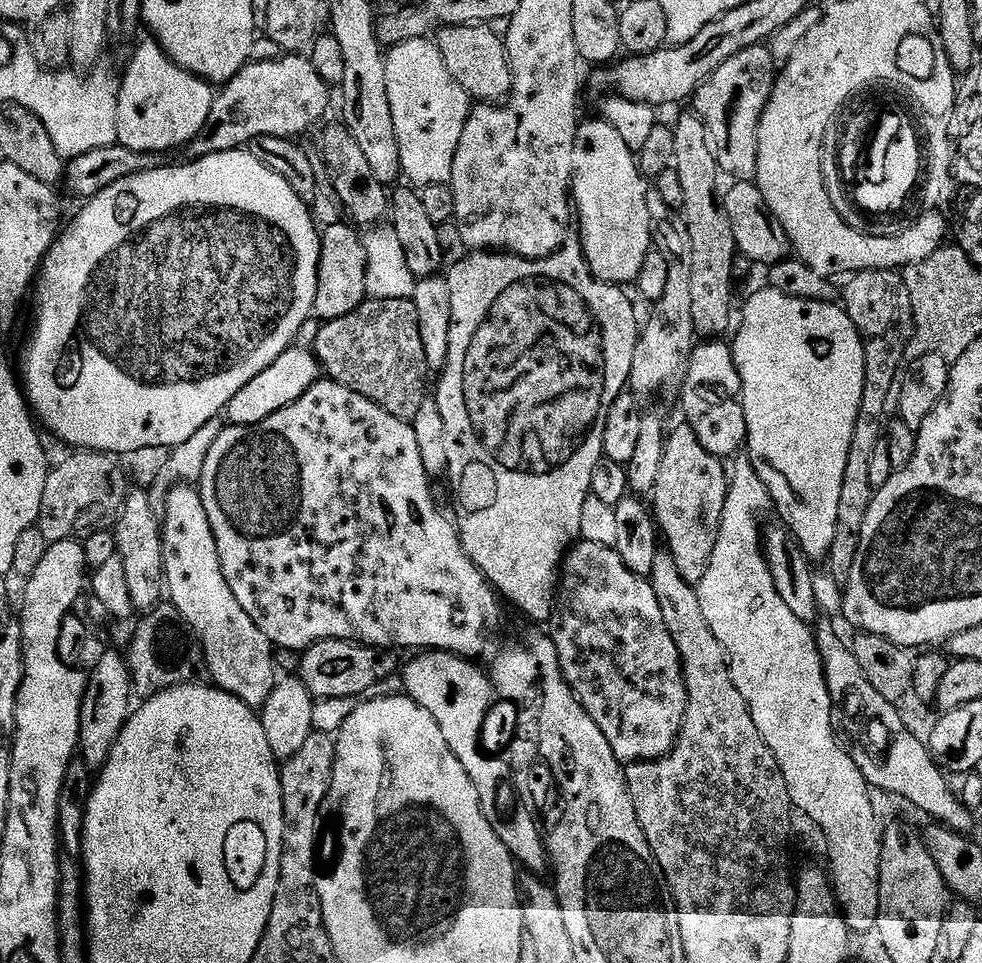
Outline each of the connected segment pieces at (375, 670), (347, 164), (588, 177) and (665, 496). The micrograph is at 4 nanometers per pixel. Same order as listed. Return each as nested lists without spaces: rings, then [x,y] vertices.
[[[318,640],[304,649],[299,657],[298,675],[312,692],[313,697],[324,700],[344,700],[347,696],[363,697],[379,680],[397,675],[397,653],[392,650],[377,651],[367,644],[353,644],[351,640]]]
[[[342,122],[332,124],[324,132],[324,157],[322,163],[326,169],[327,179],[332,179],[332,188],[340,199],[340,204],[349,212],[351,223],[356,226],[376,226],[385,219],[389,211],[390,192],[385,184],[378,182],[362,155],[354,134]]]
[[[603,118],[588,120],[576,129],[574,142],[573,182],[571,186],[572,202],[576,211],[576,220],[580,222],[578,243],[584,249],[584,256],[592,275],[597,280],[607,280],[609,284],[631,285],[640,277],[642,262],[646,262],[649,252],[654,248],[654,225],[648,212],[646,199],[646,180],[640,173],[637,157],[622,142],[618,130],[610,126]]]
[[[673,427],[662,454],[662,470],[658,473],[656,489],[650,494],[656,527],[676,560],[682,578],[694,586],[699,586],[702,578],[706,578],[718,542],[722,510],[730,487],[730,472],[724,469],[724,464],[721,457],[710,454],[706,446],[698,442],[698,434],[694,434],[692,428]]]

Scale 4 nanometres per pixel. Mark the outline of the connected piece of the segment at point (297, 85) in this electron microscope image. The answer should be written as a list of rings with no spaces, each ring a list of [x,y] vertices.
[[[284,54],[278,60],[258,60],[247,64],[234,79],[215,93],[212,109],[206,118],[206,126],[186,146],[189,161],[200,160],[210,154],[234,152],[251,145],[254,138],[263,136],[287,136],[300,138],[307,128],[312,128],[328,112],[330,85],[318,76],[309,57],[304,54]]]

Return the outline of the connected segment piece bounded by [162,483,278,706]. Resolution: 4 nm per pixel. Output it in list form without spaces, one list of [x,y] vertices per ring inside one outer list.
[[[191,483],[177,484],[163,504],[164,575],[170,603],[195,630],[204,649],[206,668],[216,679],[215,687],[232,693],[244,704],[262,706],[278,683],[276,660],[272,657],[274,645],[254,626],[254,618],[238,606],[238,598],[234,598],[234,590],[222,574],[214,530],[210,530],[210,518],[206,518],[199,491]]]

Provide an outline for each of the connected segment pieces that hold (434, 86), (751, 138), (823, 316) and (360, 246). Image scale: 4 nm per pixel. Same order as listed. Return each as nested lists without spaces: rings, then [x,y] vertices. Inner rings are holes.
[[[431,39],[402,42],[387,49],[384,65],[386,94],[390,94],[390,114],[394,114],[394,134],[398,134],[401,173],[405,177],[409,176],[413,180],[411,183],[416,186],[448,184],[454,170],[454,154],[458,150],[458,142],[470,111],[468,92],[462,90],[458,82],[454,82],[454,74],[446,70],[446,62],[442,62],[442,54]]]
[[[755,44],[730,58],[730,62],[722,62],[706,82],[696,91],[694,97],[694,112],[703,120],[708,131],[709,142],[712,144],[713,154],[716,155],[719,171],[736,182],[752,182],[756,179],[758,166],[758,126],[762,114],[772,96],[772,88],[776,84],[778,66],[772,57],[771,47],[764,44]]]
[[[764,286],[744,304],[744,317],[739,317],[740,329],[736,332],[736,341],[731,341],[732,356],[736,359],[738,374],[742,382],[744,413],[746,414],[746,456],[752,461],[756,480],[766,486],[771,503],[776,503],[776,512],[782,523],[794,534],[809,561],[823,561],[834,542],[834,530],[838,530],[838,498],[842,495],[842,474],[846,474],[846,458],[850,454],[850,442],[854,438],[854,426],[862,402],[864,389],[864,344],[860,340],[854,322],[850,322],[847,312],[836,302],[823,300],[799,300],[790,298],[778,290]]]
[[[348,222],[332,224],[328,229],[323,229],[320,237],[315,315],[320,315],[319,319],[327,322],[350,314],[357,306],[363,304],[368,296],[366,276],[366,250],[361,233]]]

